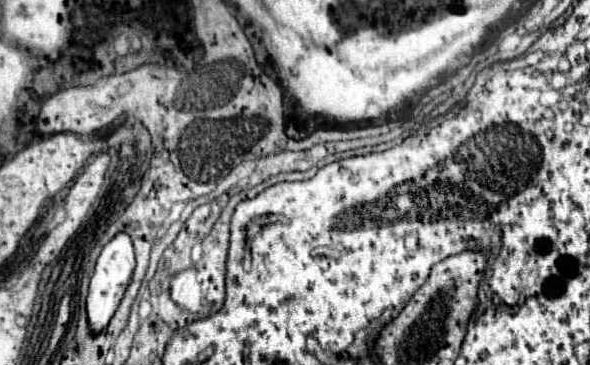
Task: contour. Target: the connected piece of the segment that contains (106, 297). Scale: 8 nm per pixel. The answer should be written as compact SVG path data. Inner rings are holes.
M118 233L100 253L98 261L96 261L96 269L94 269L94 275L90 279L90 293L88 293L88 299L86 299L86 311L88 311L88 321L92 325L92 331L98 333L102 331L108 321L112 319L114 311L118 309L124 293L126 293L126 287L130 285L130 279L132 279L132 273L134 273L134 267L136 267L136 261L134 261L134 247L132 247L132 239L130 235L126 233Z

